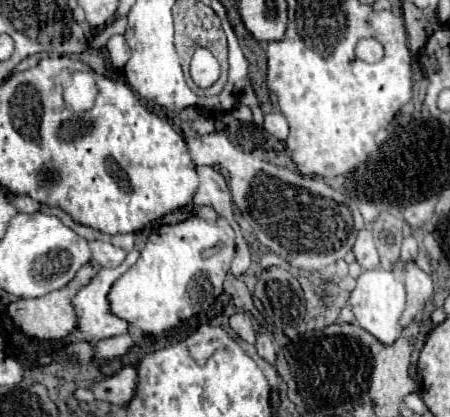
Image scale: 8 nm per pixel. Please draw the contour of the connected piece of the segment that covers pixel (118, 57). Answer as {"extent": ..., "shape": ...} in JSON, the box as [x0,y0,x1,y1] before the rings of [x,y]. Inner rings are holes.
{"extent":[106,36,130,68],"shape":[[[124,36],[110,38],[108,44],[106,44],[106,48],[108,48],[110,60],[112,60],[112,64],[114,64],[116,68],[122,68],[122,66],[128,62],[128,58],[130,58],[130,48],[128,48]]]}

